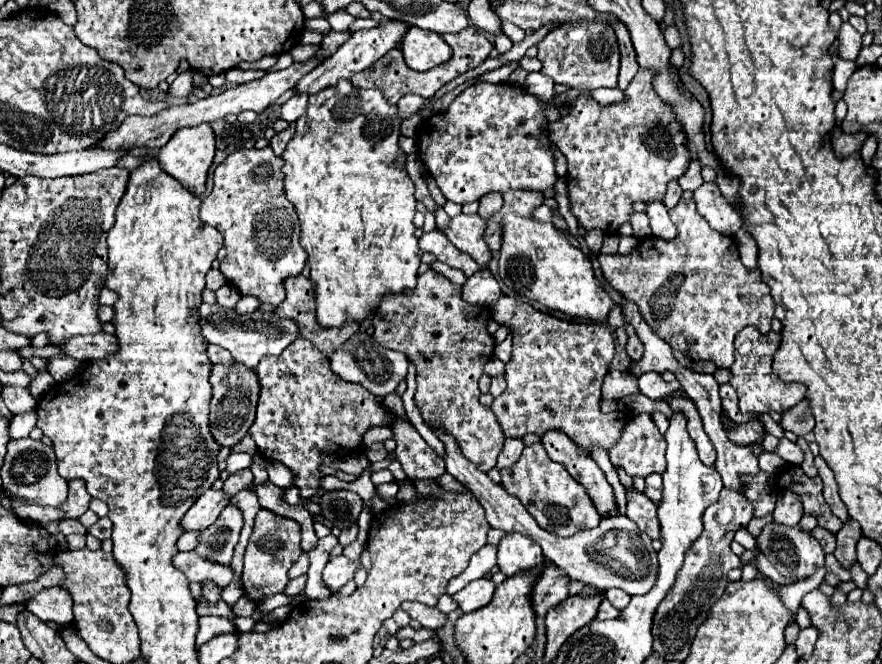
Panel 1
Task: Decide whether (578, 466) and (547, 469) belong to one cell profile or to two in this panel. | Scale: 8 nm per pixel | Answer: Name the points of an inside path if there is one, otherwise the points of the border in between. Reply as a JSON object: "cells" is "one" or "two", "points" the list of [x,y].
{"cells":"two","points":[[541,441],[549,458],[563,464],[569,471],[569,474],[574,476],[574,479],[579,484],[583,485],[602,518]]}

